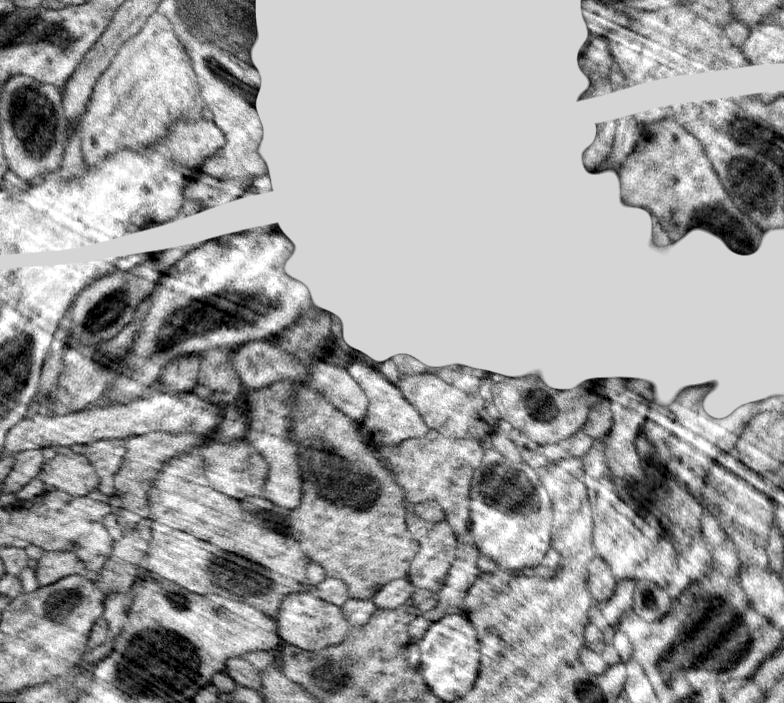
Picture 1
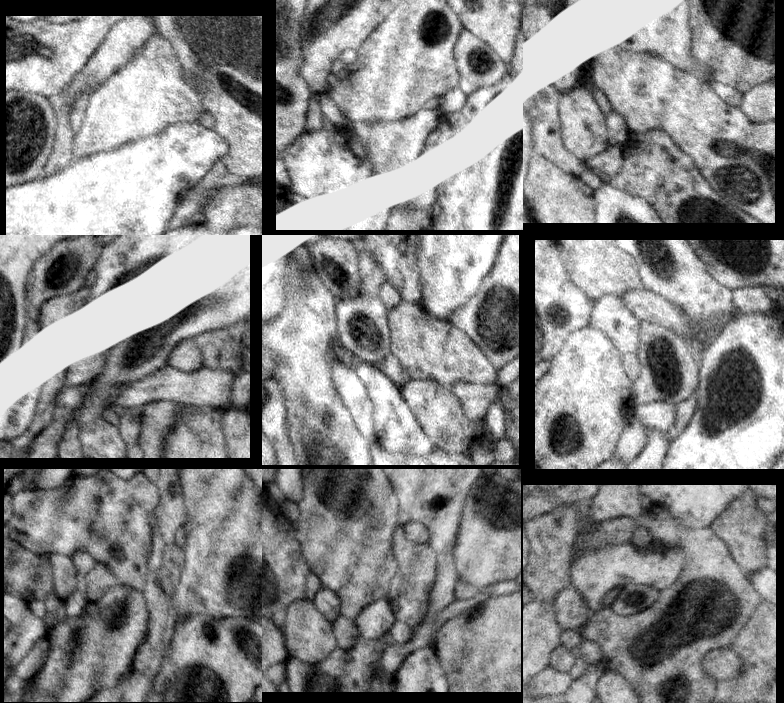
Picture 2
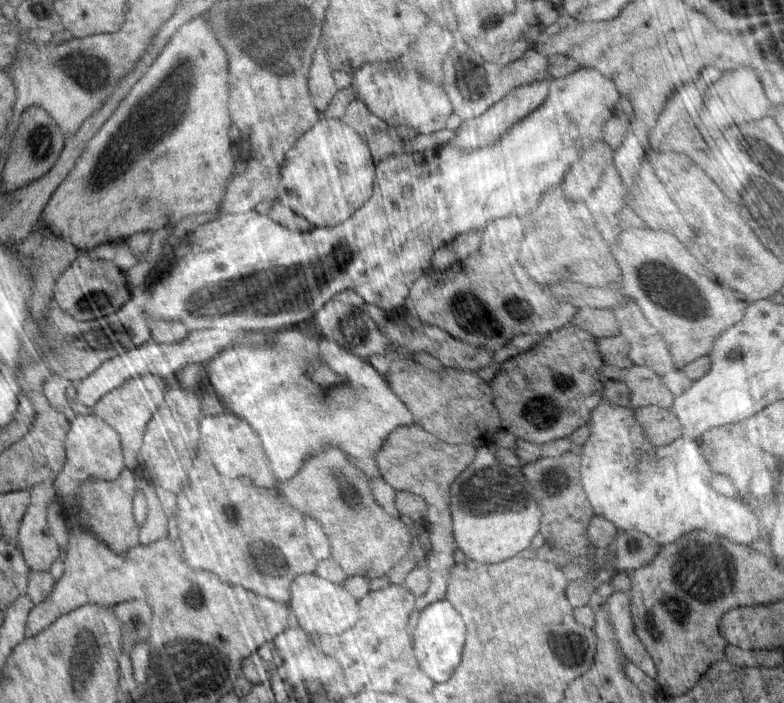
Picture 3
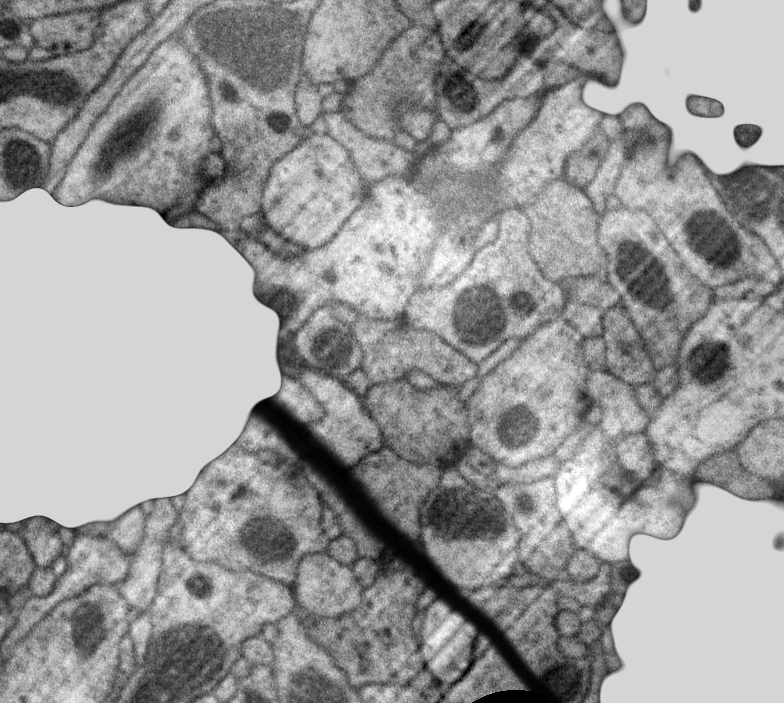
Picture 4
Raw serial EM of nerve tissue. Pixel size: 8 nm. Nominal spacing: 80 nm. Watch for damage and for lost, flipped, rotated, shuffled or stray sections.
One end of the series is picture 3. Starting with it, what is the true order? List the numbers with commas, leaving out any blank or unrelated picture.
3, 4, 1, 2

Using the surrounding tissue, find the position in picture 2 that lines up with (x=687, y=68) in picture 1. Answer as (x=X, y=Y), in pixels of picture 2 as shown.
(x=682, y=121)

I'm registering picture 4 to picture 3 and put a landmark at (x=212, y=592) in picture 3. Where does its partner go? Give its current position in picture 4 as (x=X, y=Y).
(x=215, y=575)

